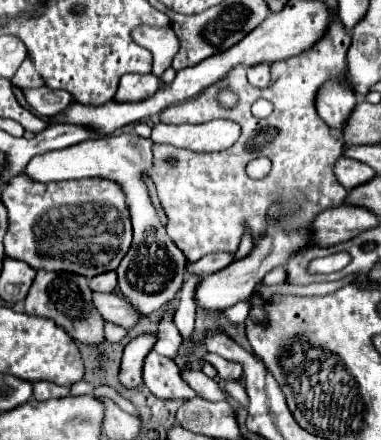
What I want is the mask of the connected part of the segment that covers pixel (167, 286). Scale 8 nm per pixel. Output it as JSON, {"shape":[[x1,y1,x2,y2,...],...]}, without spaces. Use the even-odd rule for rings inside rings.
{"shape":[[115,134,105,138,89,138,75,146,67,146,63,150,51,150,41,156,29,160,25,168,25,176,35,182,61,182,61,180,81,180,81,178,105,178,119,184,125,194,127,208,131,212,133,224,133,244,125,258,121,260,119,268,115,270,119,276,119,290,121,294,139,310,139,314,147,316,167,302,183,286,183,272,185,272,185,254,171,242,165,224,159,220,149,190,143,182,147,170,153,166,153,142,149,138,141,138,137,134]]}

